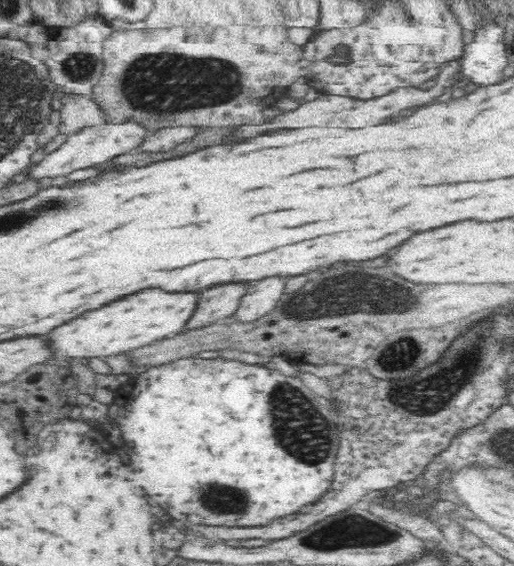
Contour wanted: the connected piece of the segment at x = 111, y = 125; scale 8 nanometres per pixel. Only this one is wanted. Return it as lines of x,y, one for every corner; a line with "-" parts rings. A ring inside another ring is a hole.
110,120
106,124
100,126
93,126
90,128
83,128
76,134
67,135
66,141
59,146
59,148
39,159
34,159
32,164
26,168
29,170
28,178
42,179
42,178
56,178
60,176
67,176
80,168
94,167
96,164
104,164
108,160
112,160
114,156
126,154
132,148
140,146
144,142
146,130
144,126
140,126
138,122
122,123
115,120

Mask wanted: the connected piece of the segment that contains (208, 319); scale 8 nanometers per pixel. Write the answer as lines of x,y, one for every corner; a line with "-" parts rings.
220,284
206,288
198,294
198,304
184,330
208,327
210,324
225,321
238,309
240,298
246,292
246,284

